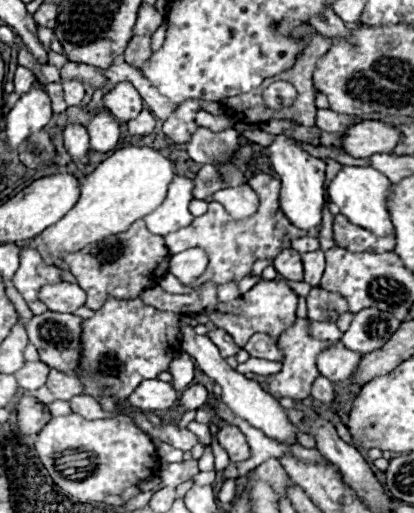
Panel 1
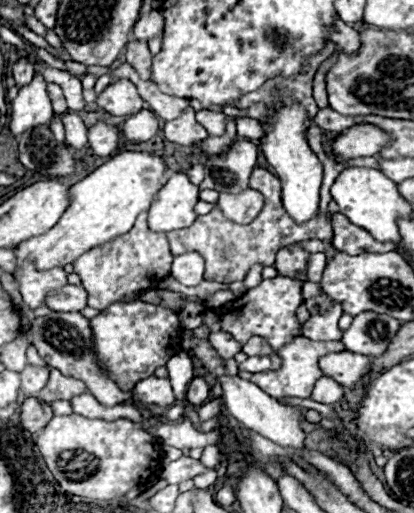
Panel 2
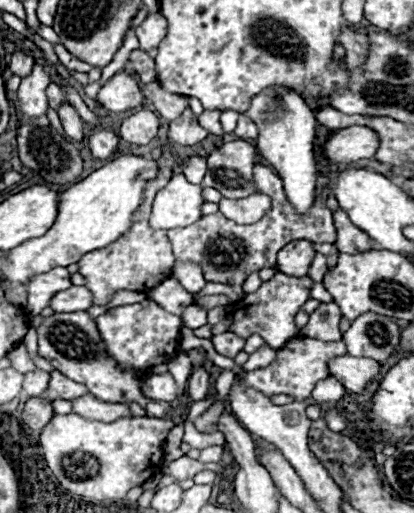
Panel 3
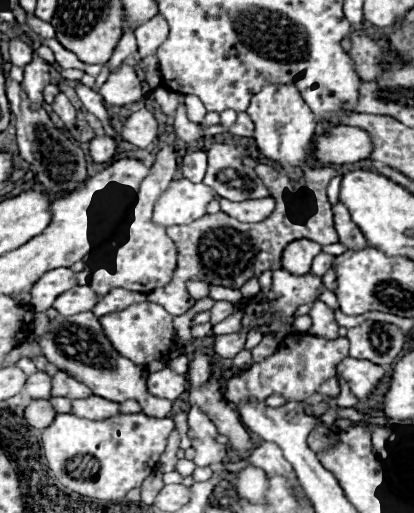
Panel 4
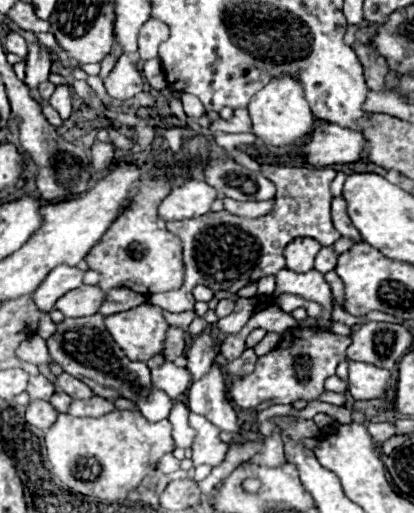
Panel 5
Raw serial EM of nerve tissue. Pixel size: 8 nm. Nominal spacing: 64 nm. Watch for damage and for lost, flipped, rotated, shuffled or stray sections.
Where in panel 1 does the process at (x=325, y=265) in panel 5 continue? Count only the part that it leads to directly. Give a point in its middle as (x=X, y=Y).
(x=314, y=262)

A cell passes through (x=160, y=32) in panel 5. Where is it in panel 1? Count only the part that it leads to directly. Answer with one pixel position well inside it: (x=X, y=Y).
(x=149, y=20)

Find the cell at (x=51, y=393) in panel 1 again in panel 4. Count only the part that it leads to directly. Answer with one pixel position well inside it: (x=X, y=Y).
(x=65, y=387)

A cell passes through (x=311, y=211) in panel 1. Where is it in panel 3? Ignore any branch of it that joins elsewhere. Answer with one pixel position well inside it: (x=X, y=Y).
(x=287, y=125)

